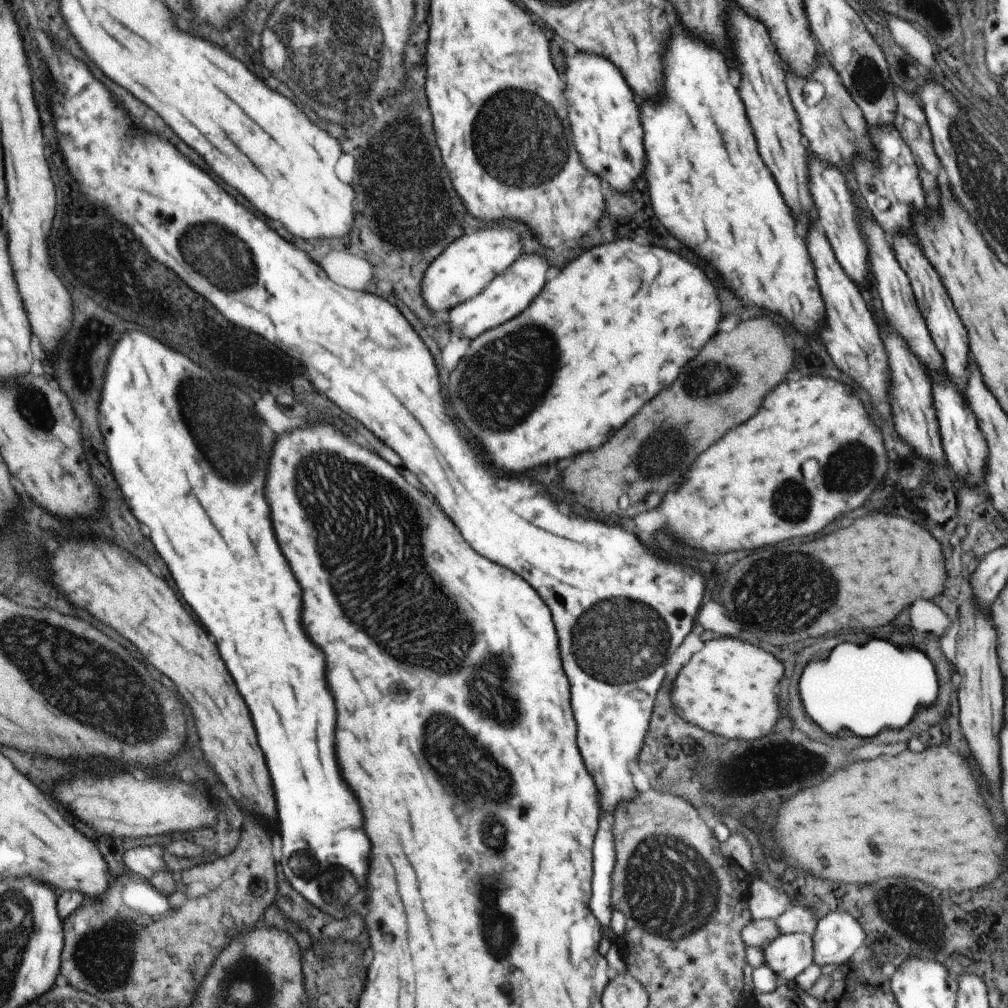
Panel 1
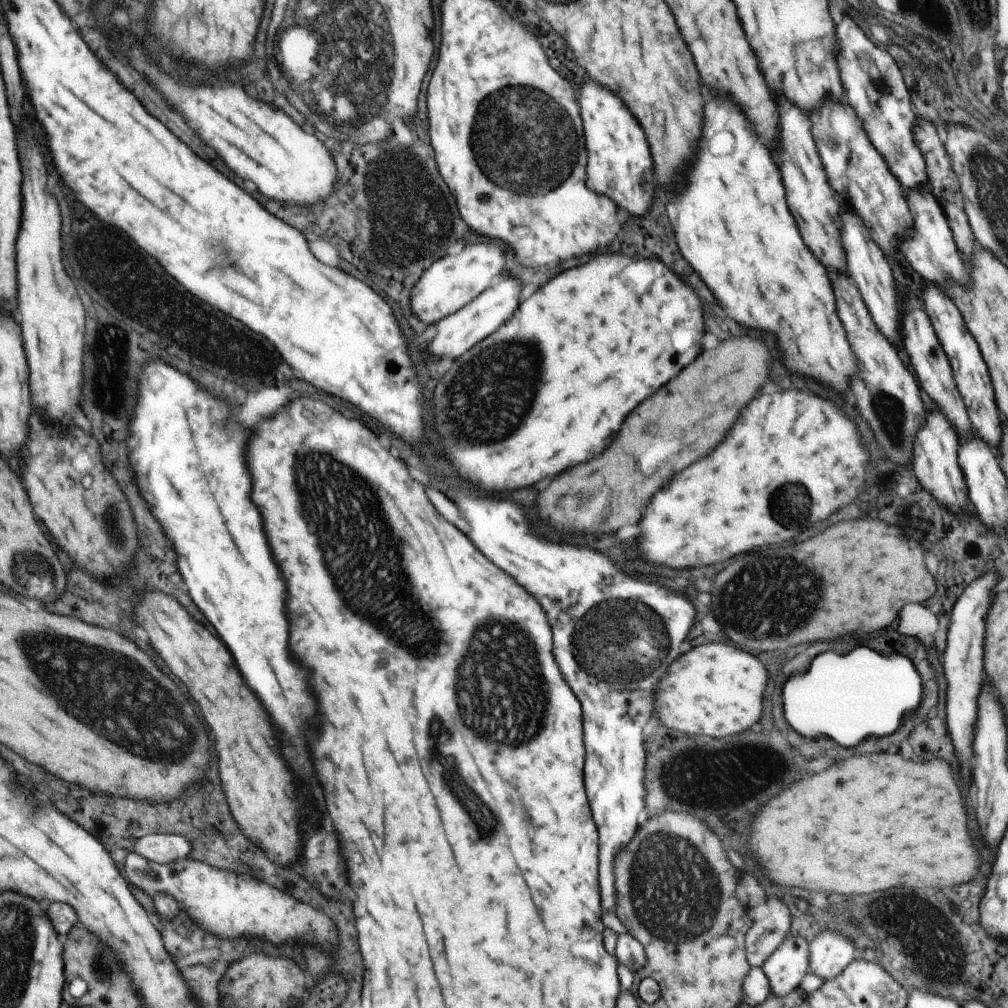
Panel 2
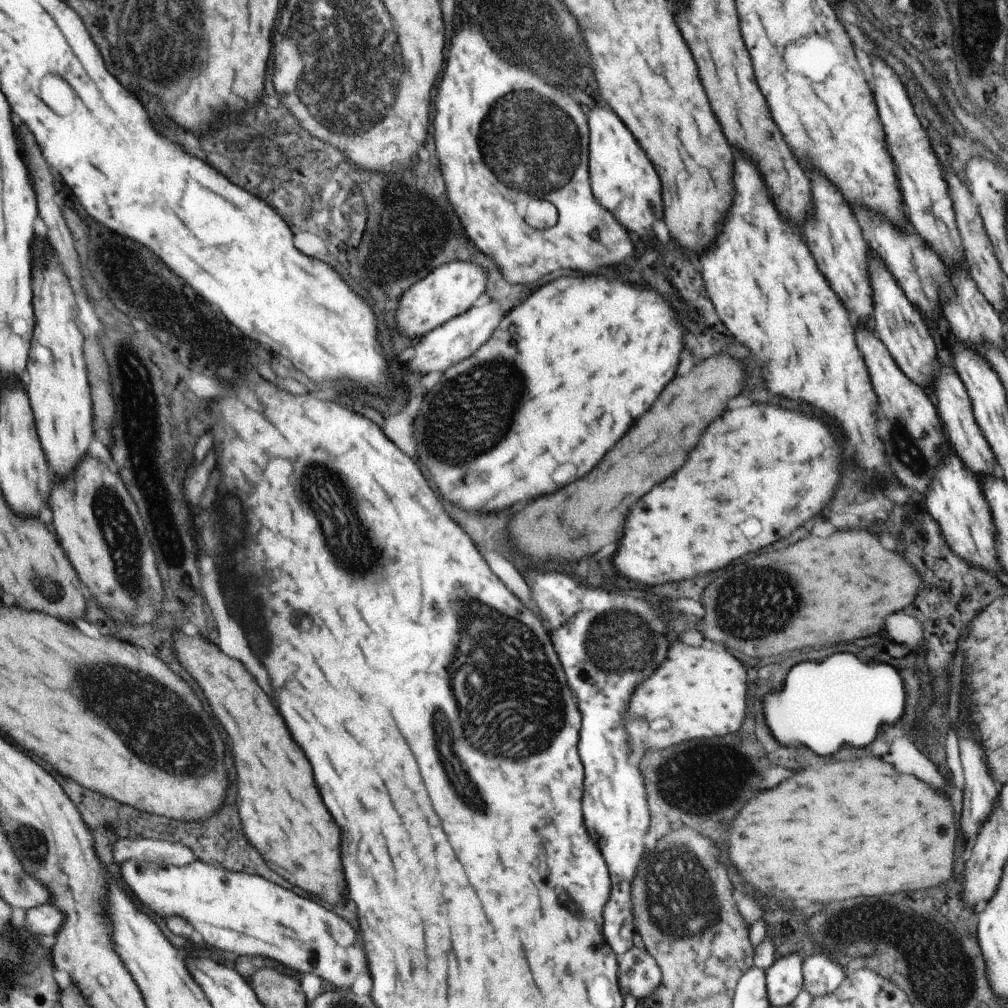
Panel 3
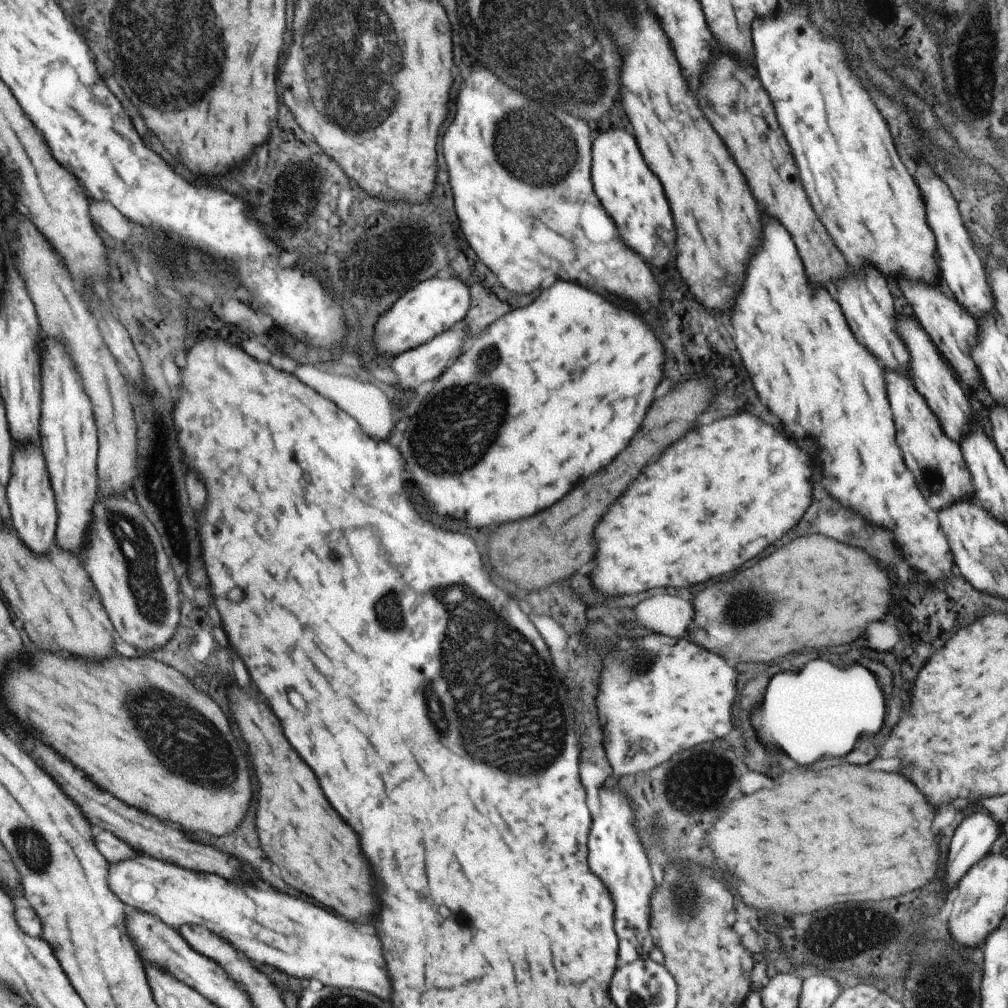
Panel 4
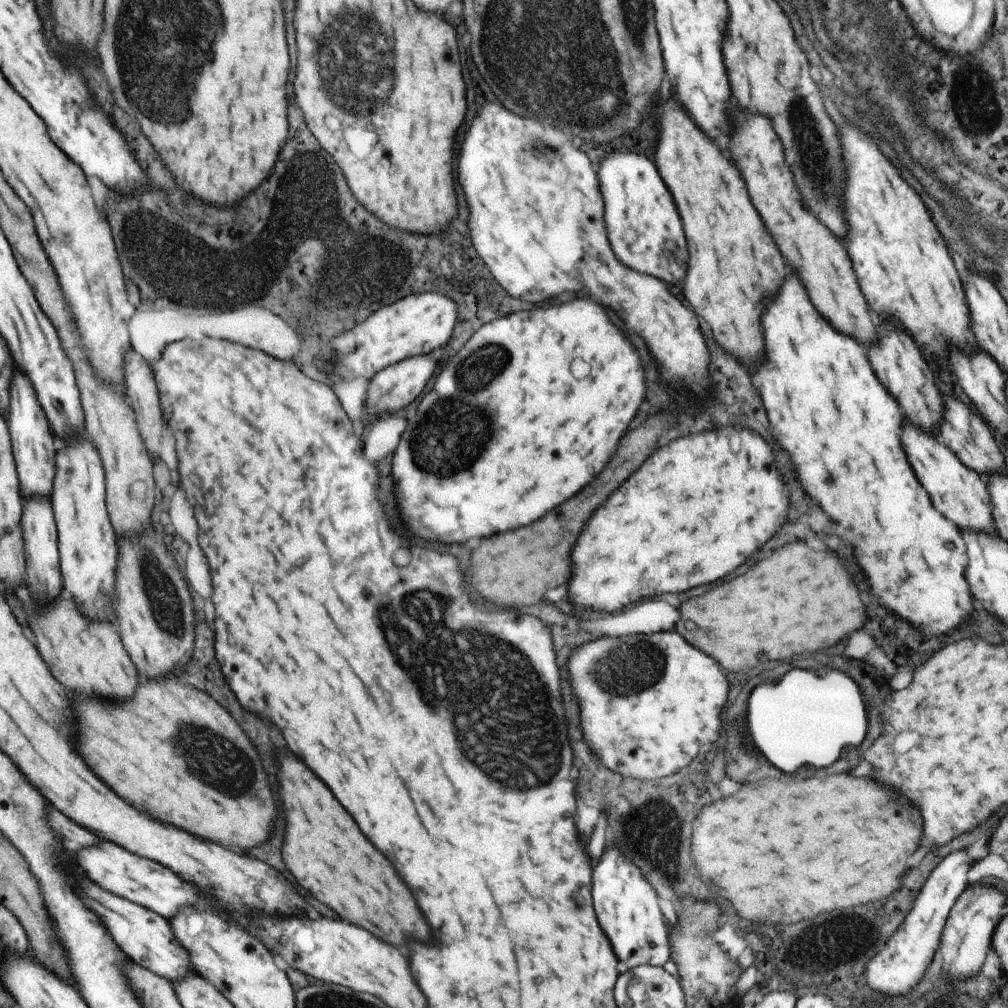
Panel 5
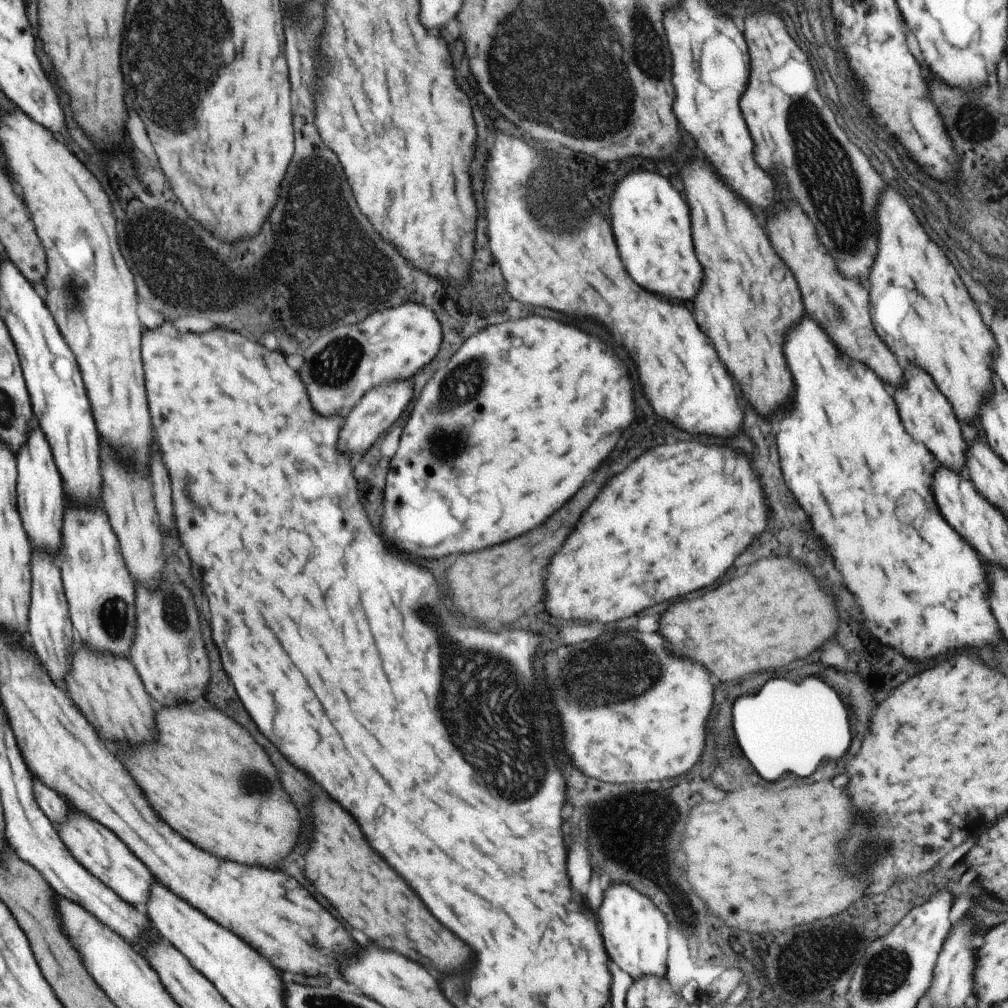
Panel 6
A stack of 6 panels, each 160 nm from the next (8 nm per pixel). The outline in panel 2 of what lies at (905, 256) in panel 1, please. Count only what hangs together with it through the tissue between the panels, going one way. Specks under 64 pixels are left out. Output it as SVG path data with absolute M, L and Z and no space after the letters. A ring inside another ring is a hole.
M928 286L924 290L924 304L926 304L926 314L932 320L932 326L936 330L936 336L954 368L954 380L958 384L958 390L964 398L966 404L967 415L969 416L971 425L974 428L976 436L980 437L990 445L995 454L998 454L998 446L1001 443L1003 435L1003 426L1000 416L998 416L998 408L996 408L996 400L994 400L994 388L992 388L992 380L988 374L988 366L976 346L976 340L972 338L972 334L968 334L966 324L958 312L958 308L954 306L954 302L940 292L934 286Z

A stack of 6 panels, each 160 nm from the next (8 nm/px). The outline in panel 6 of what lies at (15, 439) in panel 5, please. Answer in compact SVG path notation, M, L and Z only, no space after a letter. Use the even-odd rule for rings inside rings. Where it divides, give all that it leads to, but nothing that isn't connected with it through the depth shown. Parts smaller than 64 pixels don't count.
M36 428L28 442L22 446L18 454L18 512L28 532L32 546L40 550L50 550L52 556L60 550L60 534L62 534L62 516L64 516L64 490L60 472L54 466L54 458L44 434Z

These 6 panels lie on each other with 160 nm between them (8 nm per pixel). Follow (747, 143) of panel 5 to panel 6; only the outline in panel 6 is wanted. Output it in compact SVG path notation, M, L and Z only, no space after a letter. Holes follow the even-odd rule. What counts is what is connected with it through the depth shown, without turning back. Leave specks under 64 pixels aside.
M800 206L778 210L774 216L770 216L766 222L766 232L770 232L770 242L774 250L794 274L798 288L802 290L806 312L828 332L828 336L832 336L836 346L852 360L868 364L868 368L872 368L872 372L876 372L876 376L880 376L880 380L884 380L886 384L898 386L904 383L903 364L896 362L894 354L875 331L868 290L860 282L846 280L841 272L838 272L832 256L818 242L814 224L800 210Z

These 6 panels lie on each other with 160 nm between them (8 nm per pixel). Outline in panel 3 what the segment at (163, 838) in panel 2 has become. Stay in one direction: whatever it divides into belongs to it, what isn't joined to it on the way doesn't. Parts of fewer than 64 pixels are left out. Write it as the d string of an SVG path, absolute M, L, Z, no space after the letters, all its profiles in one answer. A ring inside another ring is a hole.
M140 835L117 840L113 844L112 854L118 864L133 860L168 863L181 867L198 859L193 850L184 844L164 839L147 839Z

